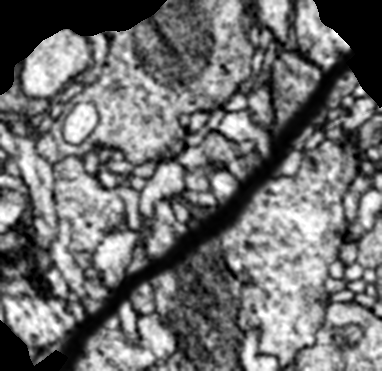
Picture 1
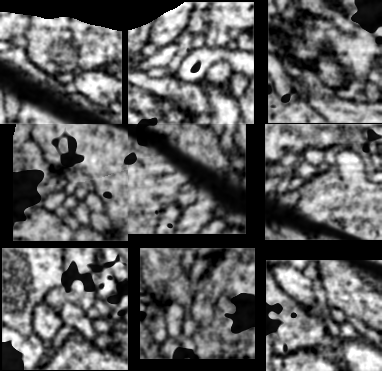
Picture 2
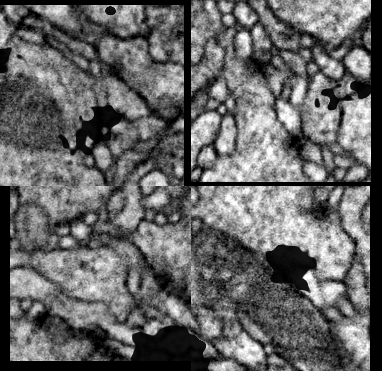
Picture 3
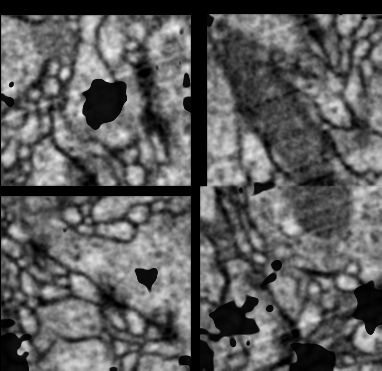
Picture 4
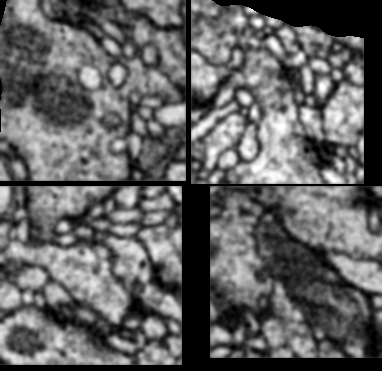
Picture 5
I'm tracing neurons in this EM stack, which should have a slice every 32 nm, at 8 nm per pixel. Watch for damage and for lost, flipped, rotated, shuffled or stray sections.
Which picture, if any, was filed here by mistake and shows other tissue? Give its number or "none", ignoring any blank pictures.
none

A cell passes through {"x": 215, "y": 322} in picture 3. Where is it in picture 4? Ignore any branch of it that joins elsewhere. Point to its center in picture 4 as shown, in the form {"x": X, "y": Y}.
{"x": 307, "y": 63}

